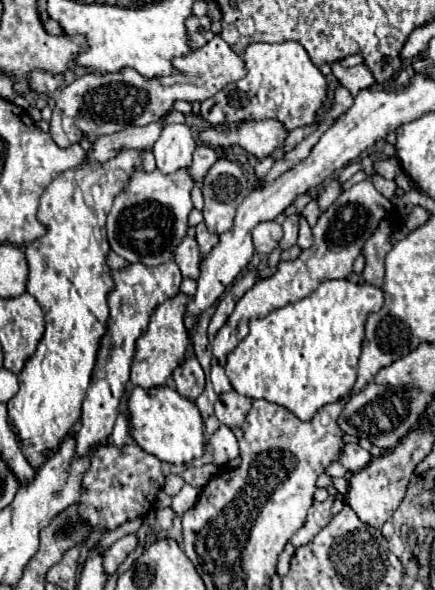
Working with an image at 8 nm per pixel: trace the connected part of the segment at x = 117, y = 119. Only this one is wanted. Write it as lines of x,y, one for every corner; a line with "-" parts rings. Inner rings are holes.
215,35
205,49
191,51
187,57
179,57
173,61
173,67
177,73
173,75
161,75
153,79
141,77
135,69
121,69
115,73
87,73
73,83
65,85
61,89
61,95
57,99
57,105
53,107
53,117
49,123
49,133
53,141
59,147
69,147
73,143
79,143
81,137
89,139
91,137
101,137
101,135
111,135
117,133
129,125
143,127
153,121
159,121
163,115
167,115
175,101
205,101
213,97
217,91
221,91
227,83
239,81
245,75
243,61
237,53
229,49
229,45
-
87,99
87,105
85,105
-
71,121
69,133
65,133
63,123

